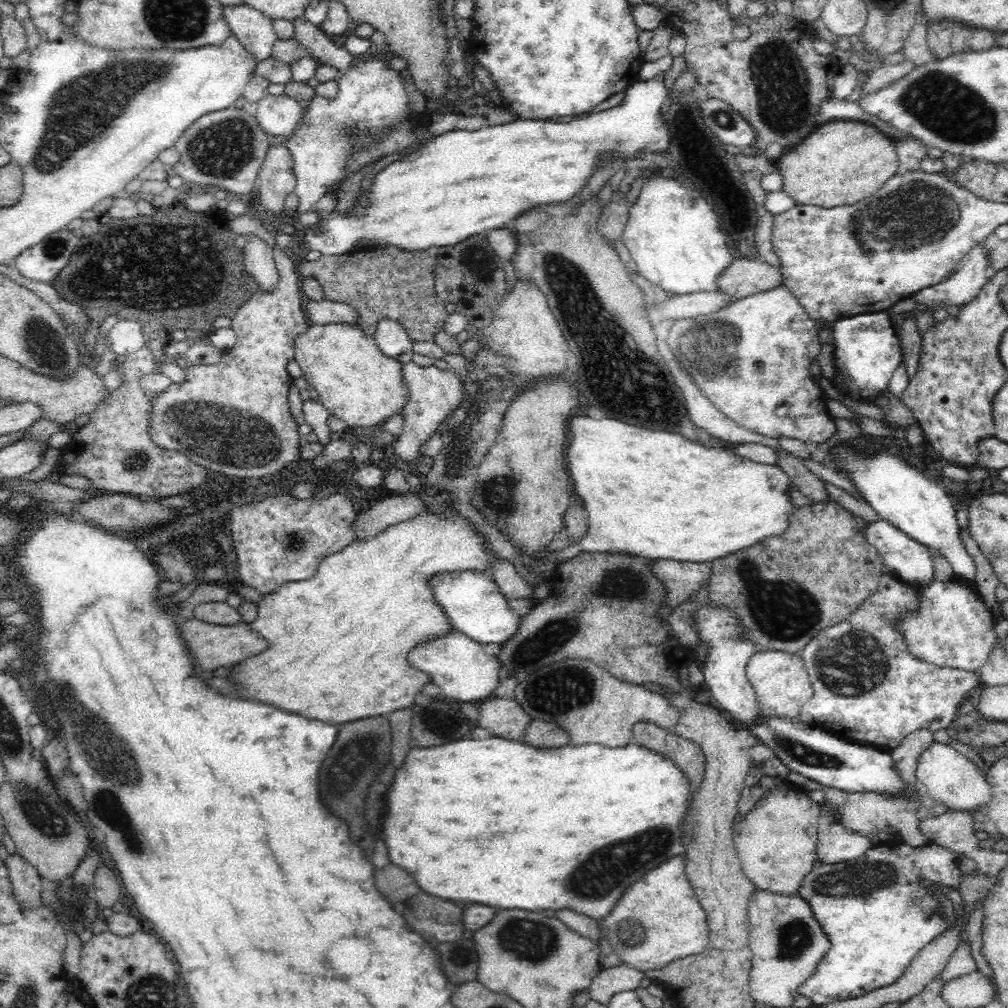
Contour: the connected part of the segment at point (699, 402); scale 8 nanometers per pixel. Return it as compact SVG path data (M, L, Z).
M670 362L668 368L670 368L678 388L684 392L686 409L688 409L690 419L697 427L704 430L708 436L717 436L722 440L726 440L726 442L740 442L740 444L758 442L758 444L770 446L771 448L776 447L781 450L777 438L770 438L762 433L739 427L736 422L720 412L708 400L708 397L704 396L704 393L697 388L696 384L693 384L692 377L688 376L686 371L684 371L684 374L680 374L680 366L676 366L676 362Z

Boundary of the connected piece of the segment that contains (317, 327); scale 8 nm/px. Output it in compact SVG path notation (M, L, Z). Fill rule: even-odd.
M352 323L310 324L306 333L295 338L294 362L299 366L299 375L307 380L316 391L320 403L330 415L337 416L346 426L372 426L382 424L387 417L398 414L410 397L406 383L403 382L402 364L382 353L373 334L367 335Z

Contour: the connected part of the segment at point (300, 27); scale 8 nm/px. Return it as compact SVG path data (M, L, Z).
M303 15L296 17L293 23L296 27L296 34L293 36L303 48L310 49L312 56L321 60L323 65L334 67L339 76L350 70L352 62L355 61L355 56L342 46L338 47L329 41L318 25L308 22Z

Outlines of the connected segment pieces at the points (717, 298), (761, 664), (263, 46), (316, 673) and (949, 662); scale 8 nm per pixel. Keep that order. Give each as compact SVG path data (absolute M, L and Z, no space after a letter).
M700 291L684 295L672 295L668 302L662 306L654 306L648 309L650 323L656 326L659 322L669 324L672 320L696 318L696 316L708 316L712 312L718 312L726 308L735 299L730 294L721 291L715 292Z
M761 650L750 658L746 666L746 676L755 691L760 717L798 718L799 710L813 696L810 677L799 653Z
M246 4L223 7L223 17L240 43L256 57L256 62L272 54L279 38L270 17Z
M432 511L432 514L406 520L404 524L394 524L370 542L349 543L342 551L329 555L313 578L286 582L255 602L258 614L249 626L266 639L267 649L231 665L231 669L226 670L225 680L234 685L234 694L258 698L270 706L280 706L280 710L296 710L296 714L306 714L306 718L333 725L376 717L376 714L386 716L388 712L410 706L418 691L431 682L425 673L412 668L407 661L410 650L453 630L447 614L434 597L429 584L431 579L448 572L493 574L493 563L499 556L492 550L487 552L488 542L476 532L456 514L440 522Z
M956 576L946 582L934 578L926 589L912 588L919 600L918 609L893 623L905 636L908 651L938 667L955 667L956 670L978 673L988 662L990 652L996 650L999 635L995 630L997 621L980 599L974 582Z

